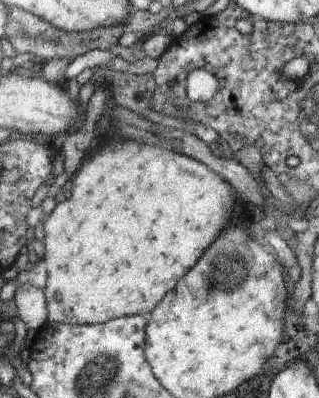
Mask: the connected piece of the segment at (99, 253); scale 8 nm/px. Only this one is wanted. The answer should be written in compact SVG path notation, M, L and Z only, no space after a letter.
M125 137L111 138L106 142L106 145L101 145L90 159L85 161L85 157L83 158L79 169L70 177L68 187L64 188L68 195L64 195L61 191L55 195L54 201L57 206L44 221L45 256L43 259L47 268L47 286L44 297L47 303L47 320L50 323L98 325L117 317L153 312L157 303L160 303L161 299L169 293L169 289L173 289L175 283L193 267L193 263L199 259L203 249L209 249L213 241L219 239L229 219L233 218L233 208L239 195L219 173L211 171L207 165L184 154L169 151L165 147L139 143Z

